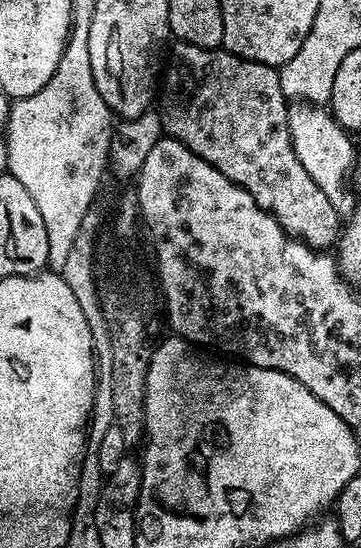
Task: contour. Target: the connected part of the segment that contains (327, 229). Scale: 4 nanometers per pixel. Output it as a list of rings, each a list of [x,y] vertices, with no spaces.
[[[177,41],[175,45],[172,63],[169,64],[168,71],[166,66],[162,74],[162,93],[158,98],[163,133],[189,146],[199,158],[205,158],[230,181],[251,192],[259,206],[274,215],[289,235],[303,240],[318,251],[331,247],[341,235],[342,216],[334,204],[330,204],[330,196],[326,196],[326,192],[314,184],[310,172],[302,168],[294,152],[288,127],[289,103],[282,92],[279,69],[240,58],[223,48],[207,50],[182,41]]]

